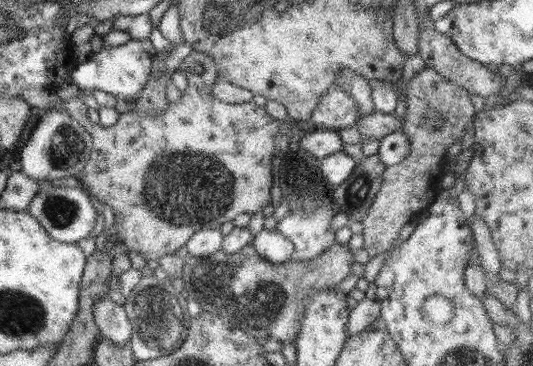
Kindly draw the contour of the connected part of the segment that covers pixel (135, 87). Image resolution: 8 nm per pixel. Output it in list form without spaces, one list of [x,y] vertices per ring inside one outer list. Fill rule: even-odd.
[[[129,39],[127,44],[101,48],[97,54],[93,53],[85,62],[72,70],[72,83],[80,89],[103,90],[107,94],[120,96],[124,100],[136,99],[149,80],[153,60],[156,56],[151,41]]]

